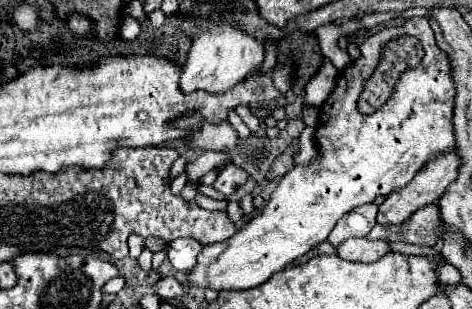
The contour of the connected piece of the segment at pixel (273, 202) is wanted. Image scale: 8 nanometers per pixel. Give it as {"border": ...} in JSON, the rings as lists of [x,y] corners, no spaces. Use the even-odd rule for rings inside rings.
{"border":[[[410,18],[402,26],[384,28],[382,32],[372,34],[364,40],[360,52],[362,56],[340,72],[334,92],[320,110],[316,124],[316,140],[320,148],[318,160],[292,168],[280,180],[262,212],[232,238],[204,246],[194,270],[188,274],[190,286],[212,288],[216,292],[260,286],[298,256],[304,256],[314,246],[322,244],[336,226],[336,220],[346,212],[406,186],[428,160],[456,148],[452,124],[456,90],[448,58],[436,46],[428,18]],[[398,36],[416,36],[426,52],[424,60],[400,76],[396,92],[380,110],[362,114],[356,104],[364,84],[378,68],[386,44]]]}

